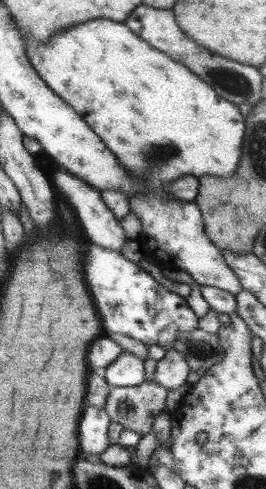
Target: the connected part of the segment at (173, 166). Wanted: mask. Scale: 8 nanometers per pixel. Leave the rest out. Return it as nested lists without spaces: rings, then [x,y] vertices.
[[[90,19],[87,23],[76,25],[67,28],[64,32],[54,35],[48,42],[44,44],[36,44],[31,40],[24,42],[24,52],[30,66],[36,70],[40,79],[46,82],[46,86],[50,88],[64,103],[67,103],[81,118],[86,122],[86,125],[100,138],[100,141],[112,152],[112,155],[118,160],[118,164],[123,167],[129,177],[136,178],[136,182],[142,186],[142,193],[134,193],[127,197],[128,208],[130,212],[134,213],[140,220],[141,231],[137,237],[141,251],[152,261],[158,263],[158,267],[172,267],[185,271],[190,277],[198,283],[198,285],[208,285],[210,287],[217,287],[222,291],[227,291],[232,295],[236,295],[240,289],[240,282],[232,272],[232,268],[226,265],[224,258],[220,253],[218,247],[206,237],[204,233],[203,219],[196,204],[192,201],[184,203],[178,201],[174,197],[168,197],[164,193],[164,186],[168,186],[170,182],[183,177],[191,176],[196,179],[203,176],[213,176],[218,178],[230,178],[234,176],[238,166],[238,159],[240,159],[240,145],[242,145],[242,137],[244,137],[244,119],[243,115],[238,111],[238,107],[233,103],[226,101],[224,98],[218,96],[214,89],[210,88],[206,82],[200,80],[198,76],[194,75],[186,66],[180,62],[168,57],[166,54],[150,47],[144,41],[141,41],[134,33],[131,33],[123,23],[114,23],[114,21],[106,21],[106,19]]]

